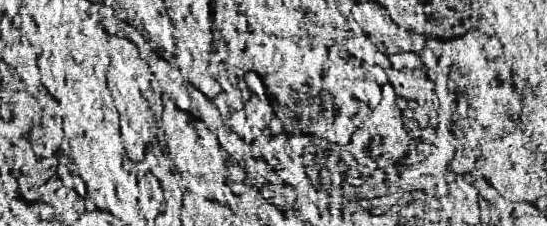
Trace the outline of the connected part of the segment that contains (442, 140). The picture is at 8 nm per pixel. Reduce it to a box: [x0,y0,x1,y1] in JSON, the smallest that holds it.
[400,30,524,198]

